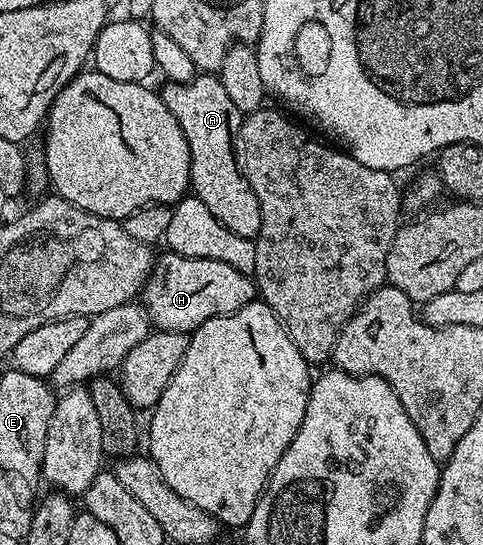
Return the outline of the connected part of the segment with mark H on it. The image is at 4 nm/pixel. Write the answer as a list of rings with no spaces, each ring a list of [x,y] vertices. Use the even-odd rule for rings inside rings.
[[[171,250],[165,251],[165,256],[157,255],[152,265],[152,272],[144,284],[142,303],[148,312],[148,318],[161,332],[187,332],[196,331],[196,327],[206,322],[211,316],[225,316],[237,312],[242,306],[253,303],[257,299],[256,281],[247,272],[234,270],[226,262],[213,260],[195,260],[179,256]]]

